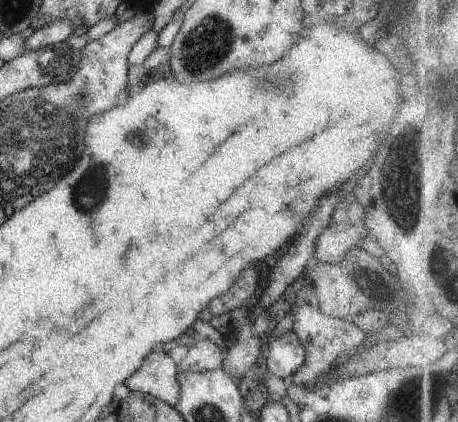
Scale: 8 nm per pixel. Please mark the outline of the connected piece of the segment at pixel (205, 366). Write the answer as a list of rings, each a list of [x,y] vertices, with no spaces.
[[[197,339],[177,365],[178,371],[194,372],[218,369],[224,358],[222,350],[210,340]]]

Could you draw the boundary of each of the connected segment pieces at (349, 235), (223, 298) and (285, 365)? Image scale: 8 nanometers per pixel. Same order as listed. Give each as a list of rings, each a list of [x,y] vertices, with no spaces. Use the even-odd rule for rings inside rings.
[[[330,221],[316,237],[313,256],[320,263],[339,263],[350,250],[355,250],[359,240],[365,237],[364,224],[348,225]]]
[[[248,266],[242,276],[230,286],[228,292],[220,294],[218,298],[214,298],[208,308],[212,312],[213,316],[220,316],[225,312],[238,308],[241,304],[244,304],[248,298],[250,298],[255,291],[256,284],[256,268],[254,266]]]
[[[287,331],[269,342],[267,370],[278,378],[293,375],[305,361],[306,354],[303,344],[299,342],[294,331]]]

